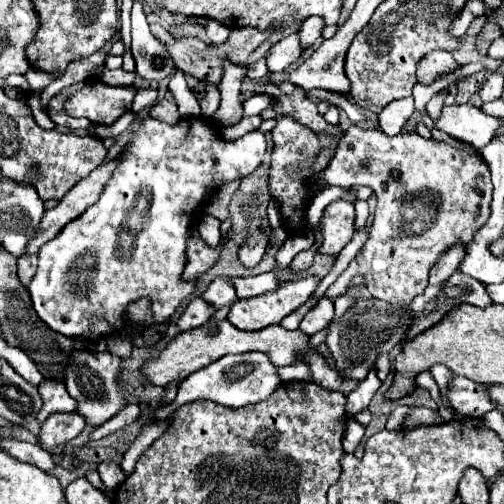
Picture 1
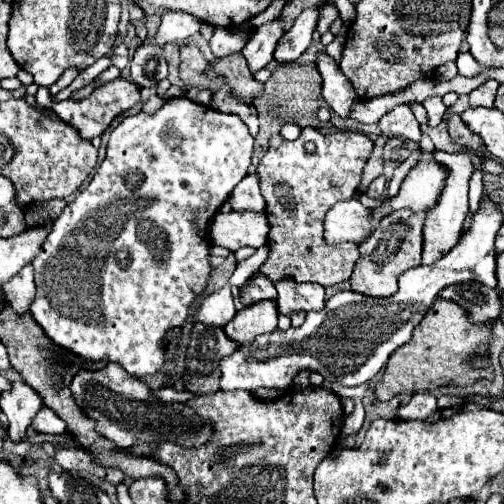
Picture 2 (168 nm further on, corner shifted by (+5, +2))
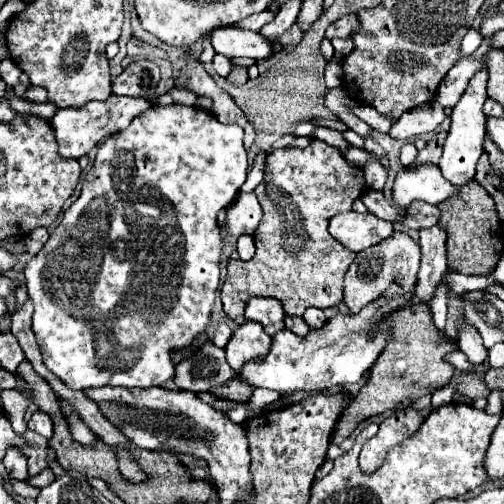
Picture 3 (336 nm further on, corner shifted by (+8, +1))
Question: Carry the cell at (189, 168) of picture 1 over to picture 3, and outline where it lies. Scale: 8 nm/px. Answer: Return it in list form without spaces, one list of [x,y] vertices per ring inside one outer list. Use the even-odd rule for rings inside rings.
[[[166,105],[166,107],[150,107],[138,117],[132,119],[132,123],[110,135],[98,149],[92,169],[86,175],[86,181],[82,183],[80,197],[64,211],[60,225],[54,229],[46,245],[34,259],[24,267],[26,275],[26,287],[30,301],[34,305],[32,315],[32,331],[36,335],[40,353],[44,357],[46,367],[58,375],[70,389],[88,389],[88,387],[102,387],[102,385],[120,385],[120,387],[162,387],[168,379],[174,377],[176,365],[172,363],[174,351],[192,345],[192,341],[206,329],[212,305],[220,281],[220,255],[224,249],[224,237],[222,229],[216,223],[218,211],[232,205],[236,199],[242,183],[246,181],[246,149],[242,145],[244,131],[236,125],[224,125],[216,121],[216,117],[204,109],[198,107],[186,107],[186,105]]]

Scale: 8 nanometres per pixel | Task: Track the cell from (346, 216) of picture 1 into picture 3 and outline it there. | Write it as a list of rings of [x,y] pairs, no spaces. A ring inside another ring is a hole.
[[[356,211],[340,213],[330,221],[330,235],[346,245],[350,251],[362,251],[378,241],[392,237],[392,223],[382,221],[374,215],[360,215]]]

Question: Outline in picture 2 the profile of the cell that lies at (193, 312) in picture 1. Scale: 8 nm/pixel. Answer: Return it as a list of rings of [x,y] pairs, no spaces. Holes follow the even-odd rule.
[[[223,286],[221,290],[205,296],[195,312],[195,320],[209,324],[209,326],[225,326],[233,316],[235,316],[235,304],[233,304],[233,294],[229,286]]]

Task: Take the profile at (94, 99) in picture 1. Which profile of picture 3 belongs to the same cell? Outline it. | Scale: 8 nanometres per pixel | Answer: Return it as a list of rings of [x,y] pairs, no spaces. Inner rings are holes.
[[[110,95],[106,101],[90,101],[88,105],[82,105],[82,107],[58,109],[56,115],[50,119],[50,125],[54,129],[54,137],[60,147],[60,155],[64,159],[80,159],[80,157],[88,155],[94,145],[98,145],[104,137],[124,129],[136,115],[140,115],[148,107],[150,107],[150,103],[140,97]]]

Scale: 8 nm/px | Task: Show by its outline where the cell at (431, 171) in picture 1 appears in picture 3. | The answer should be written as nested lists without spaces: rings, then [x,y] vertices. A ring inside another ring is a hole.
[[[396,233],[390,239],[384,239],[378,245],[372,245],[356,255],[354,263],[350,265],[350,269],[344,277],[344,303],[350,309],[350,313],[360,313],[362,307],[384,297],[390,283],[400,283],[402,299],[392,299],[386,305],[386,309],[406,307],[410,303],[410,295],[416,285],[418,269],[420,269],[420,247],[406,233]]]

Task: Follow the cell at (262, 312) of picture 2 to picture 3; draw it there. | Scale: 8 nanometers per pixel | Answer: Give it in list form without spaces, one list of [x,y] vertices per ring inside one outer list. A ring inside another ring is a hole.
[[[246,321],[240,325],[232,339],[226,345],[226,359],[228,365],[240,373],[240,369],[252,361],[252,359],[264,359],[268,355],[268,349],[272,345],[272,339],[266,335],[266,331],[256,321]]]

